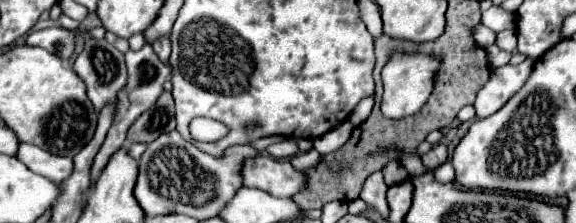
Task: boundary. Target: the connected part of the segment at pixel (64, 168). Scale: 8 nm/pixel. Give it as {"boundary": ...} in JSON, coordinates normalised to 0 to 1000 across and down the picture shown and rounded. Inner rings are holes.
{"boundary":[[[36,641],[30,704],[57,776],[68,776],[68,785],[82,794],[92,821],[109,821],[113,794],[120,794],[120,776],[127,776],[127,713],[82,686],[82,677],[75,677],[61,650],[50,650],[50,641]]]}

